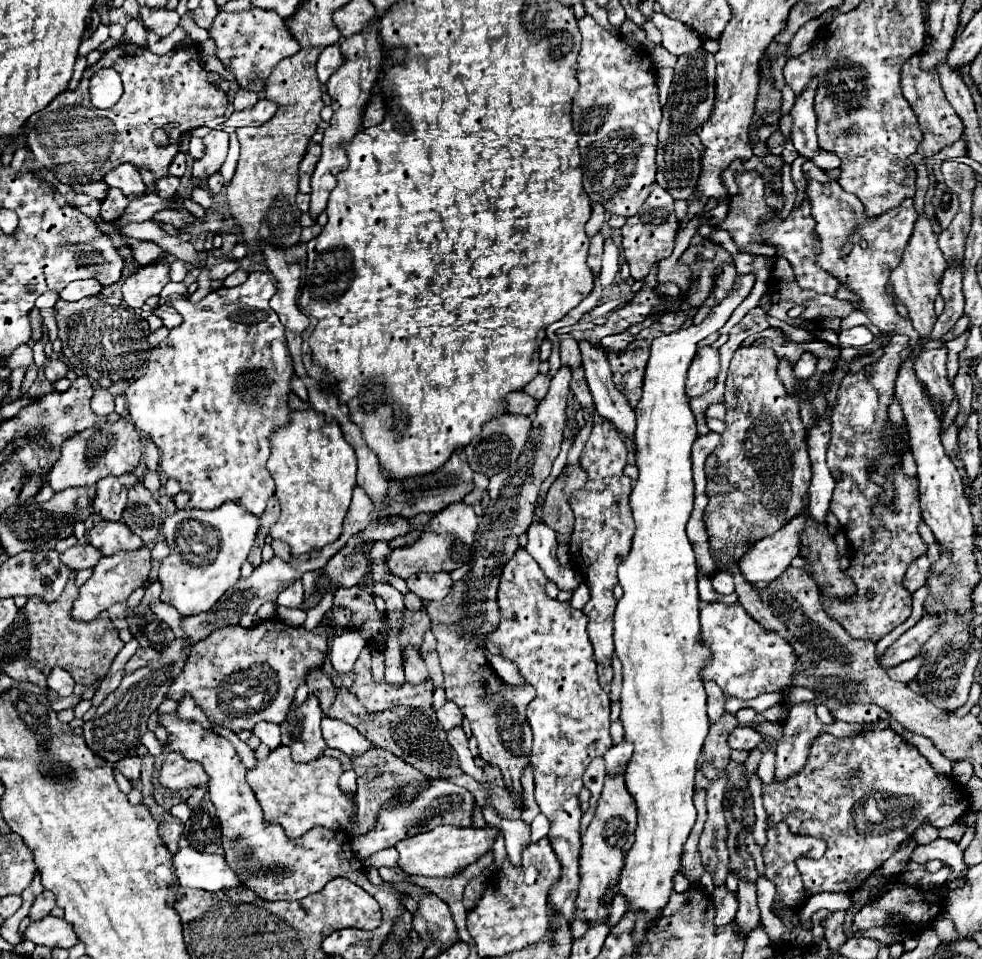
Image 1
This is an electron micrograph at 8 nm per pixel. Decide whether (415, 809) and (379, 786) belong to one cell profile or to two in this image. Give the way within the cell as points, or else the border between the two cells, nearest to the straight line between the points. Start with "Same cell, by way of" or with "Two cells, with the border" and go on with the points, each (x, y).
Two cells, with the border (372, 829), (378, 820), (378, 813), (382, 811), (386, 803), (406, 802), (415, 799), (415, 796), (418, 796), (428, 786), (429, 780)

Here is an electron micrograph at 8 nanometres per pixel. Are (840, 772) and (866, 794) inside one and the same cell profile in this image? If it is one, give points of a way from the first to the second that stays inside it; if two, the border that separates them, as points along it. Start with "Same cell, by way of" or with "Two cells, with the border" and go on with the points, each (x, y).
Same cell, by way of (852, 784)

